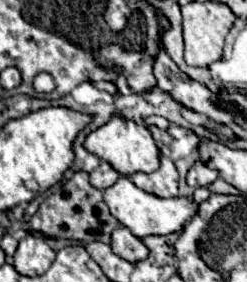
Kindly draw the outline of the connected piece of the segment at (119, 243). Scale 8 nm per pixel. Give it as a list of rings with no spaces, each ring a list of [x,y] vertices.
[[[119,227],[113,231],[111,249],[115,255],[119,255],[131,263],[147,259],[147,255],[149,255],[149,249],[145,247],[145,243],[139,237],[135,237],[127,227]]]

